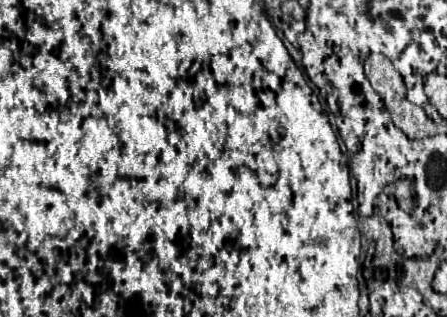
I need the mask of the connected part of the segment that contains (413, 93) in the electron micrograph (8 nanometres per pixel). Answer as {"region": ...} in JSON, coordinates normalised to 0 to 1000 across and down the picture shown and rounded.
{"region":[[[911,237],[902,240],[913,278],[911,309],[933,331],[946,331],[955,322],[955,303],[946,287],[946,262],[911,262]]]}

